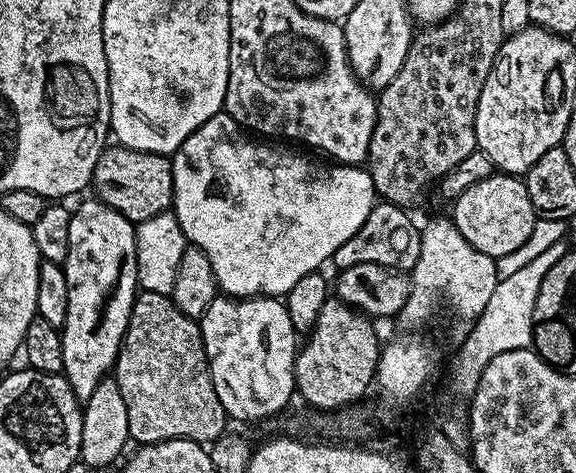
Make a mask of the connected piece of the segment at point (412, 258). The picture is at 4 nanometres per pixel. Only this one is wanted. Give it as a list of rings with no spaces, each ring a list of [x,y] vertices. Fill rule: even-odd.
[[[375,203],[373,210],[366,213],[364,226],[360,226],[356,234],[352,234],[348,242],[334,252],[332,264],[335,264],[335,269],[356,266],[360,262],[376,262],[385,268],[393,268],[395,272],[409,273],[414,269],[420,258],[422,234],[419,225],[414,225],[406,212],[409,211],[405,207],[396,204]]]

